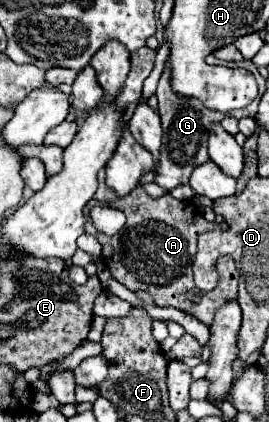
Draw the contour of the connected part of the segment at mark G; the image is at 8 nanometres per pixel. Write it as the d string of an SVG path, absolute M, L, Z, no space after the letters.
M167 70L163 72L163 76L159 80L157 98L159 98L159 114L161 114L163 134L167 134L167 148L161 150L161 164L159 164L159 170L157 170L157 176L155 176L155 184L159 184L165 192L171 192L175 186L187 184L191 172L199 164L209 160L209 154L207 154L209 124L221 122L229 114L213 112L213 110L205 108L203 104L195 104L195 100L175 96L173 90L171 90L171 84L169 84Z

